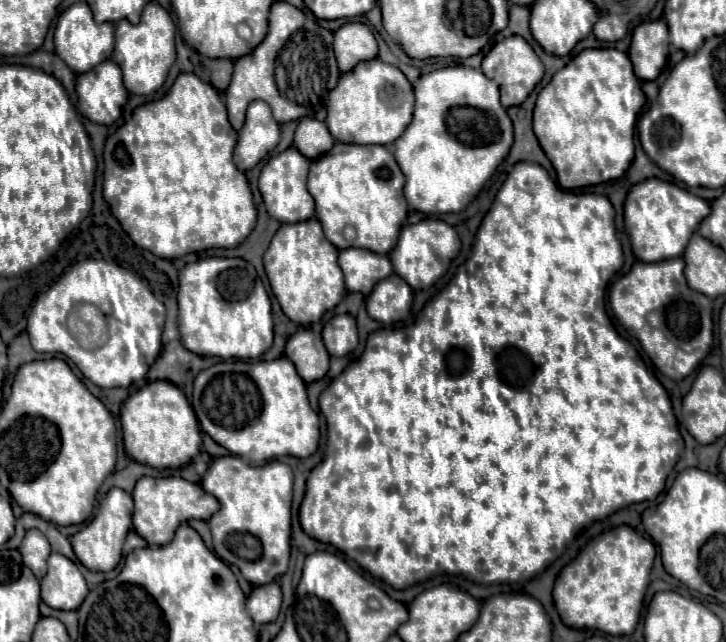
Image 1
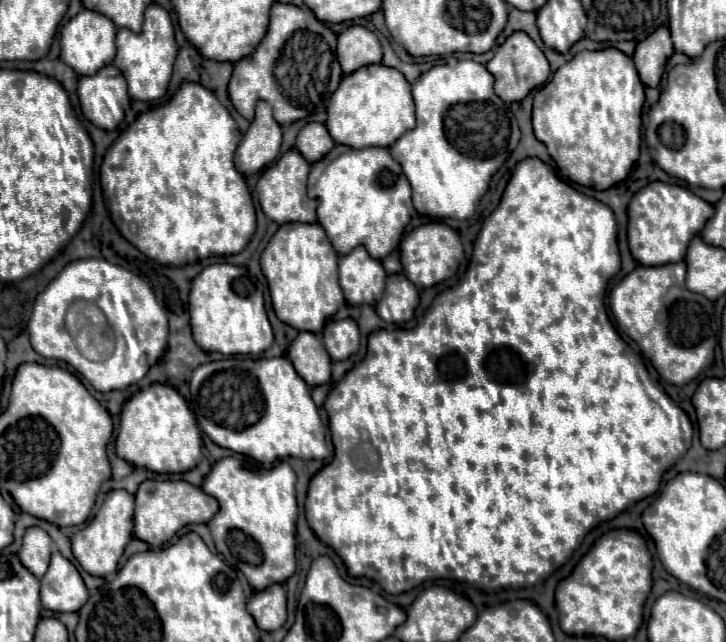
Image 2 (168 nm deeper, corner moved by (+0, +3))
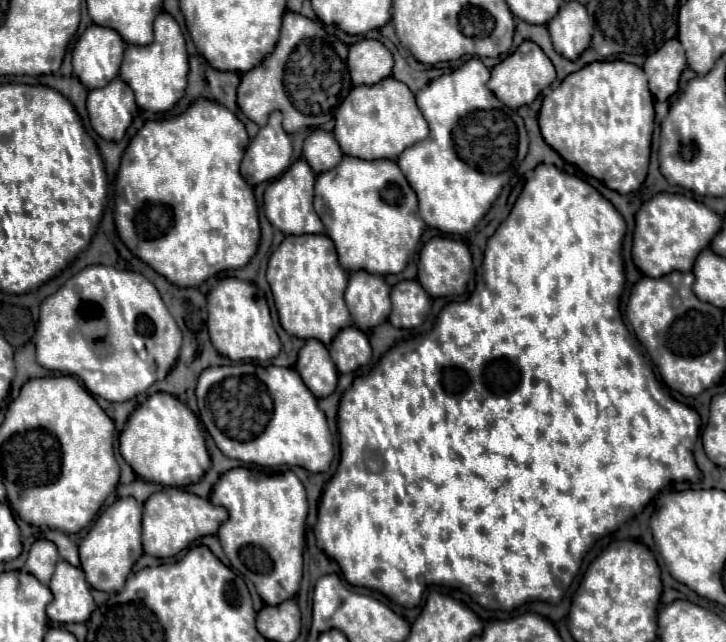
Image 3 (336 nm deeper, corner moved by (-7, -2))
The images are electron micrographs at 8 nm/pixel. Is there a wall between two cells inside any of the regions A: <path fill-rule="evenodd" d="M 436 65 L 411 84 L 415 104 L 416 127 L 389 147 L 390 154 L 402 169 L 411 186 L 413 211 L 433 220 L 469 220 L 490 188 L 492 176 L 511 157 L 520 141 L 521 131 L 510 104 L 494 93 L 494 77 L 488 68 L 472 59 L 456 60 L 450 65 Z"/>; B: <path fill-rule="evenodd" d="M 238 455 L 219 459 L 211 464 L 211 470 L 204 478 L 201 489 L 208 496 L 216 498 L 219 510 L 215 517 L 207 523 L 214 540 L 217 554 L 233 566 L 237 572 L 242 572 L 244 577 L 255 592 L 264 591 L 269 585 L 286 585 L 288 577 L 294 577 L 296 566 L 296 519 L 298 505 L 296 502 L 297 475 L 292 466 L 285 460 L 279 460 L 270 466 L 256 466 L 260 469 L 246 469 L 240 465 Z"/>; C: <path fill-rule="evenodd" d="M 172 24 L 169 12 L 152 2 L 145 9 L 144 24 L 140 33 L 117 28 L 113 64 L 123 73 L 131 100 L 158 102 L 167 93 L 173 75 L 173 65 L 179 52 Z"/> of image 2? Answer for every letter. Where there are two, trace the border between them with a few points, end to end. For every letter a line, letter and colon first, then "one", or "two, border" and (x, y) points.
A: one
B: one
C: one

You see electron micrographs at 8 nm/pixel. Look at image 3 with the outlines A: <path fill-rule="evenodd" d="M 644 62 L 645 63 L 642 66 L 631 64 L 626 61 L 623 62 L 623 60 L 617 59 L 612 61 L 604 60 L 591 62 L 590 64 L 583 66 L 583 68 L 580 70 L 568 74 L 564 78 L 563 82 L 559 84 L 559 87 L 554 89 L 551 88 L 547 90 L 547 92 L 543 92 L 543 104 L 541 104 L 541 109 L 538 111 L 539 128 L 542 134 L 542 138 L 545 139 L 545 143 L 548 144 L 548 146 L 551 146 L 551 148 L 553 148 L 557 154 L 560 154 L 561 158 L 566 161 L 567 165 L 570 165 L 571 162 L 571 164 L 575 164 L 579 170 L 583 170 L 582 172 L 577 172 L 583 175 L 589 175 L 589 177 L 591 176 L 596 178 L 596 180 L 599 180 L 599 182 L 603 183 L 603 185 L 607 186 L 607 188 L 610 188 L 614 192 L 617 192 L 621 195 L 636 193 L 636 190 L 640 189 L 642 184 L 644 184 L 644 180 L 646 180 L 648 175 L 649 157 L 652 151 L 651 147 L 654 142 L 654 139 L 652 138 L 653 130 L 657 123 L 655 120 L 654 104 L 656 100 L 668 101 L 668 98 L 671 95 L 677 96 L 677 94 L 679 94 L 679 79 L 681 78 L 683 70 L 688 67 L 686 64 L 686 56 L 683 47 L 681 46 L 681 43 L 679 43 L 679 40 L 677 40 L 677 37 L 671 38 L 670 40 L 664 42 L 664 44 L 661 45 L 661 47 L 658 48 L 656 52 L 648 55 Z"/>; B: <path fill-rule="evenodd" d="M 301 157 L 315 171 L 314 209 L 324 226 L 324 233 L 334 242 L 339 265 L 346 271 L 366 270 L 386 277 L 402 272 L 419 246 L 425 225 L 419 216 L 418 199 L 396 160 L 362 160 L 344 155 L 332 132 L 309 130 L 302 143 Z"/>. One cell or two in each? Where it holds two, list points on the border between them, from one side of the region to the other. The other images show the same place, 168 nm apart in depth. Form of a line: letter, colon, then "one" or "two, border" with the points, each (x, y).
A: two, border (642, 66), (647, 79), (648, 90), (656, 99)
B: two, border (344, 155), (333, 168), (316, 175)

